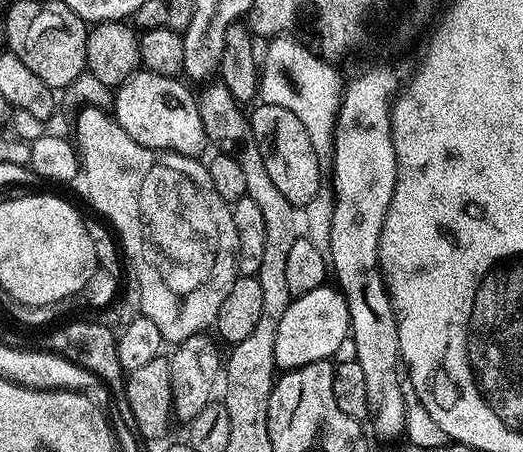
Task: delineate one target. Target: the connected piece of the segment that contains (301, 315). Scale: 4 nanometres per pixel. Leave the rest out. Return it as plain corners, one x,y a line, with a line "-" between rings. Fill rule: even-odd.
324,285
304,295
294,296
289,309
285,309
285,317
281,317
281,325
277,325
277,341
273,345
276,368
290,369
338,356
350,334
349,305
342,290

